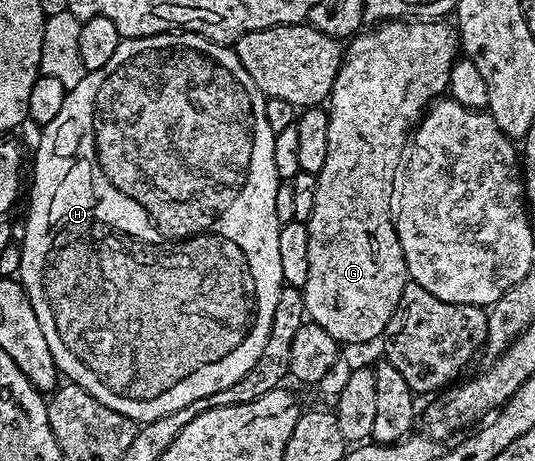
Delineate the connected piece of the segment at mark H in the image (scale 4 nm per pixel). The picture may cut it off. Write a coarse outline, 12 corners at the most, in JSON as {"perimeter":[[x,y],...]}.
{"perimeter":[[122,39],[43,127],[19,282],[134,423],[283,286],[266,95]]}

